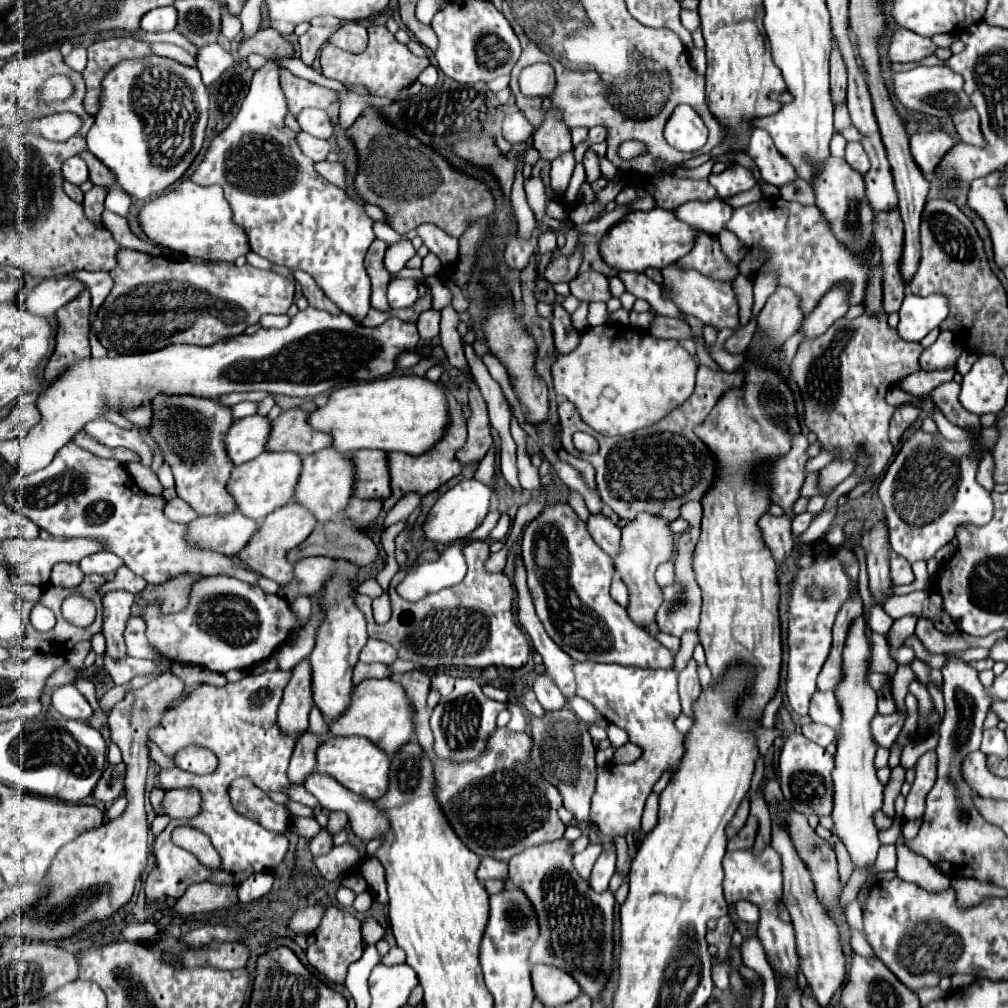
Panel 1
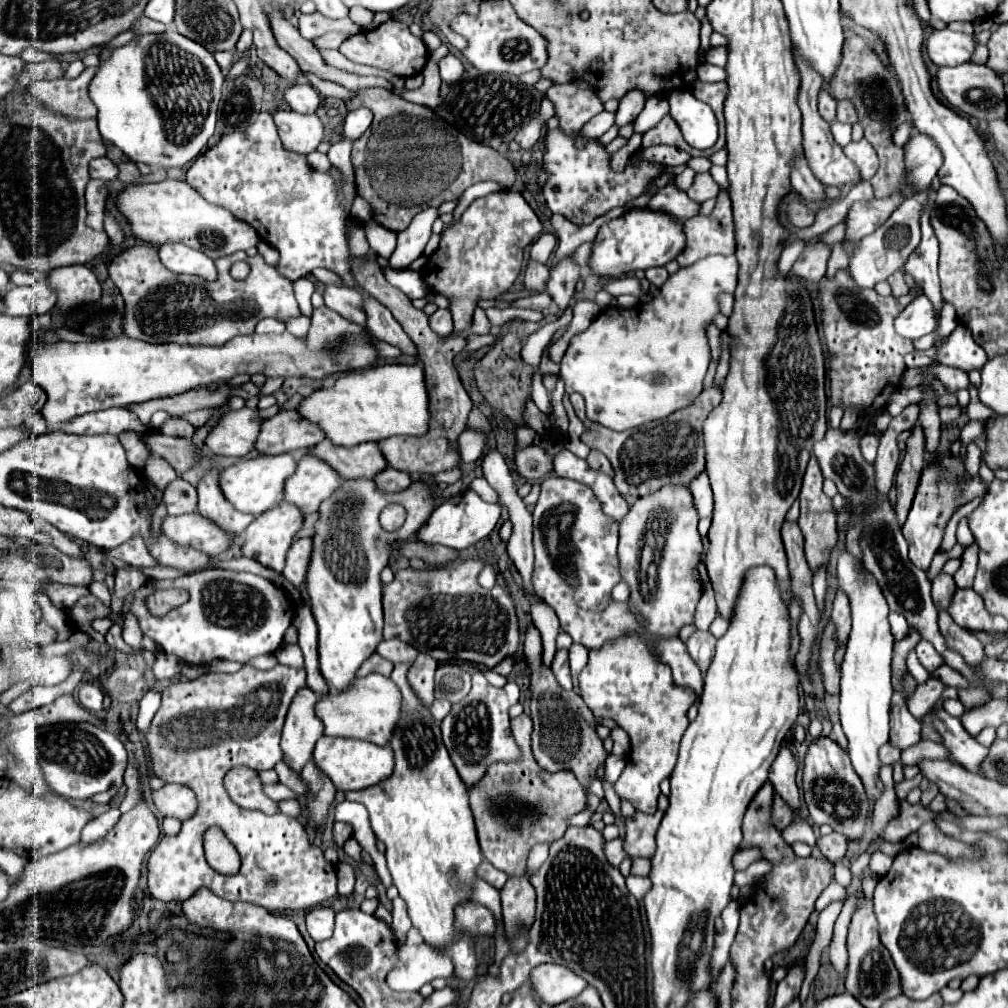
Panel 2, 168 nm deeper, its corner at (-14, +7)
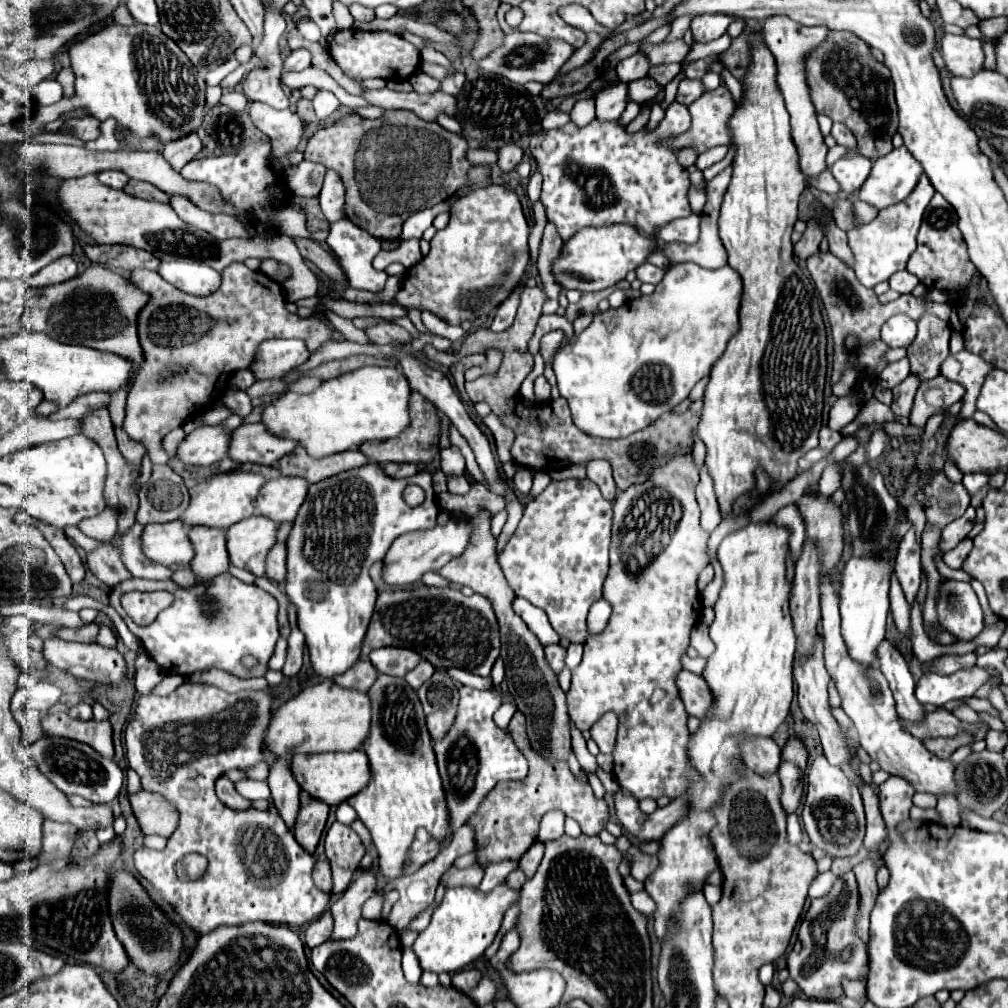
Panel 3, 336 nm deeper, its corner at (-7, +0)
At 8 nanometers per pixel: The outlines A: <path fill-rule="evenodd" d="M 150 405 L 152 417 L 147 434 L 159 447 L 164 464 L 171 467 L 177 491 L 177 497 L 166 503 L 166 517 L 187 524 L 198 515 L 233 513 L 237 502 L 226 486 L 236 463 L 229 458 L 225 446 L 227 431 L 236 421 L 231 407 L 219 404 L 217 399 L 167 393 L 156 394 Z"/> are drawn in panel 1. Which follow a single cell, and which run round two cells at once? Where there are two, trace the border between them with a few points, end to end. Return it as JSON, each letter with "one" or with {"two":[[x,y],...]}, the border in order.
{"A":{"two":[[177,497],[181,497],[198,514]]}}

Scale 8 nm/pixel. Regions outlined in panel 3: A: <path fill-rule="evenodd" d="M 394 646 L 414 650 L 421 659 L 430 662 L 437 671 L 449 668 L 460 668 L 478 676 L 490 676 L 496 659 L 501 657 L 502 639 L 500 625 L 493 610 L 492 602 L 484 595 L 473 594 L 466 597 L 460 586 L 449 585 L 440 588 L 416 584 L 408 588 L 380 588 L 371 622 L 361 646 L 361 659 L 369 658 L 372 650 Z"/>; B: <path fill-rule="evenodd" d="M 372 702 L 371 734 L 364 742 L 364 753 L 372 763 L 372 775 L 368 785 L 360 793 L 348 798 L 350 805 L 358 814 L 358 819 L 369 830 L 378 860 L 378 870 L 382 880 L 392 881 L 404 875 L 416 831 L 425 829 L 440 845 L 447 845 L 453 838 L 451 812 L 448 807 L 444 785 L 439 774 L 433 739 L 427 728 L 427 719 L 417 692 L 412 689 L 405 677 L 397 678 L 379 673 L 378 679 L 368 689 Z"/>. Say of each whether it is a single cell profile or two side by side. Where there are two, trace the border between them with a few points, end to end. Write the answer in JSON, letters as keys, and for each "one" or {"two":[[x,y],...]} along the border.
{"A":"one","B":"one"}

